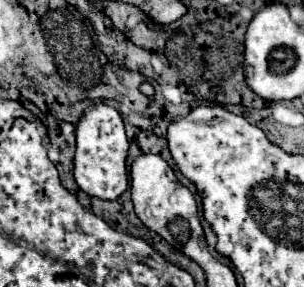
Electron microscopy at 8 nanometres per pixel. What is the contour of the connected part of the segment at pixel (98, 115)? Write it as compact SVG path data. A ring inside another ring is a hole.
M93 103L79 119L75 127L77 151L75 151L75 181L81 191L89 197L117 199L127 189L127 167L125 157L129 151L129 141L125 137L121 115L115 107L107 103Z

